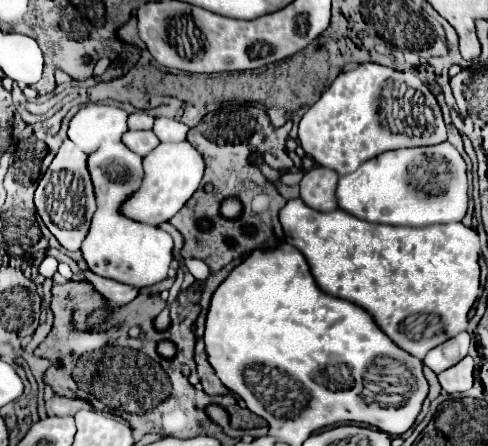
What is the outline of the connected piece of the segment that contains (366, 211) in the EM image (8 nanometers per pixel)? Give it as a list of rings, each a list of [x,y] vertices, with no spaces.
[[[450,142],[436,144],[432,148],[384,152],[372,160],[366,160],[356,172],[340,176],[336,200],[340,210],[366,222],[396,226],[460,222],[468,206],[466,162]]]

